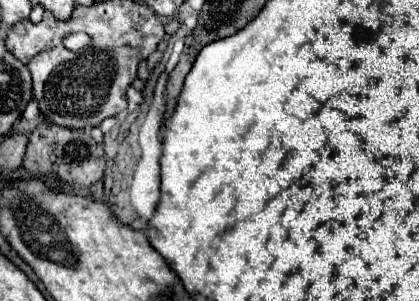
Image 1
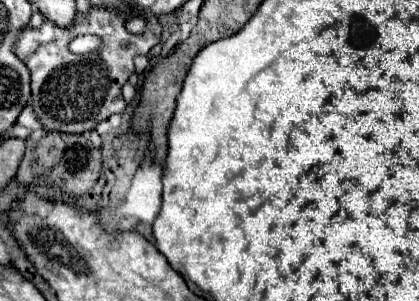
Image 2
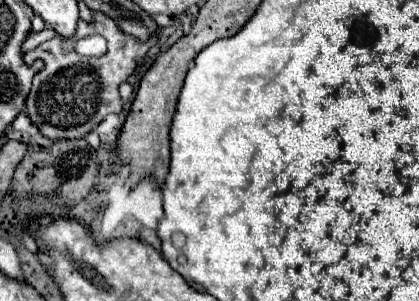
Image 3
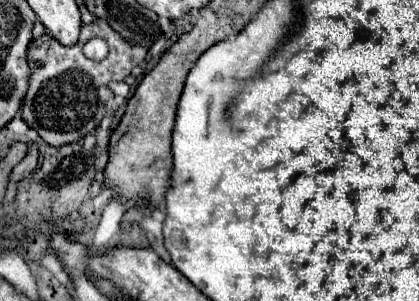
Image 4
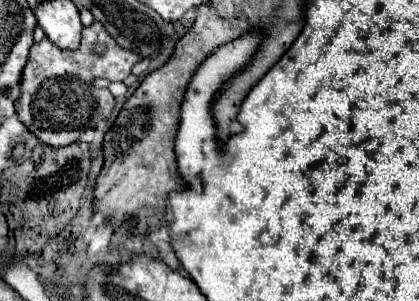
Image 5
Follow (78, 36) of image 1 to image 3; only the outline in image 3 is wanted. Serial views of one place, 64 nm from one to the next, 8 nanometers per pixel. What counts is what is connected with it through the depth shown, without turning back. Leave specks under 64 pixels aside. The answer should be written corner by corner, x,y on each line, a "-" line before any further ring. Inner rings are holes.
86,36
76,42
74,50
84,56
102,56
106,52
106,40
102,36

